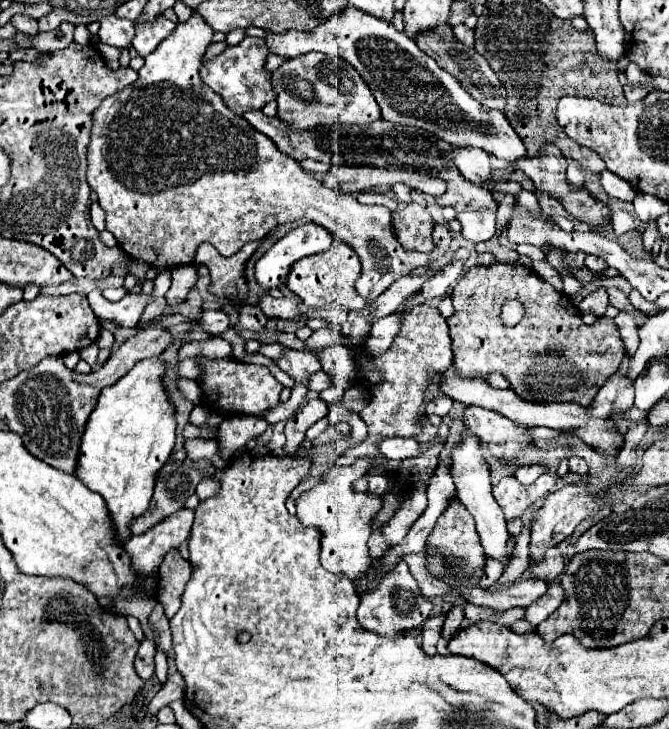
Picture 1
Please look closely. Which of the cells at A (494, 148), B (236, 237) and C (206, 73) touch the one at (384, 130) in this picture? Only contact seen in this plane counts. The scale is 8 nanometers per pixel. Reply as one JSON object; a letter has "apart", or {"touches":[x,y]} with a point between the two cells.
{"A":{"touches":[419,128]},"B":{"touches":[269,138]},"C":{"touches":[251,109]}}

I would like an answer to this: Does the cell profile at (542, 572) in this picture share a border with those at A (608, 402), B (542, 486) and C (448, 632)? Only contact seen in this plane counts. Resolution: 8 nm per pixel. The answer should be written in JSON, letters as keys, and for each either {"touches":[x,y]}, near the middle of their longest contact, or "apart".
{"A":"apart","B":"apart","C":"apart"}

